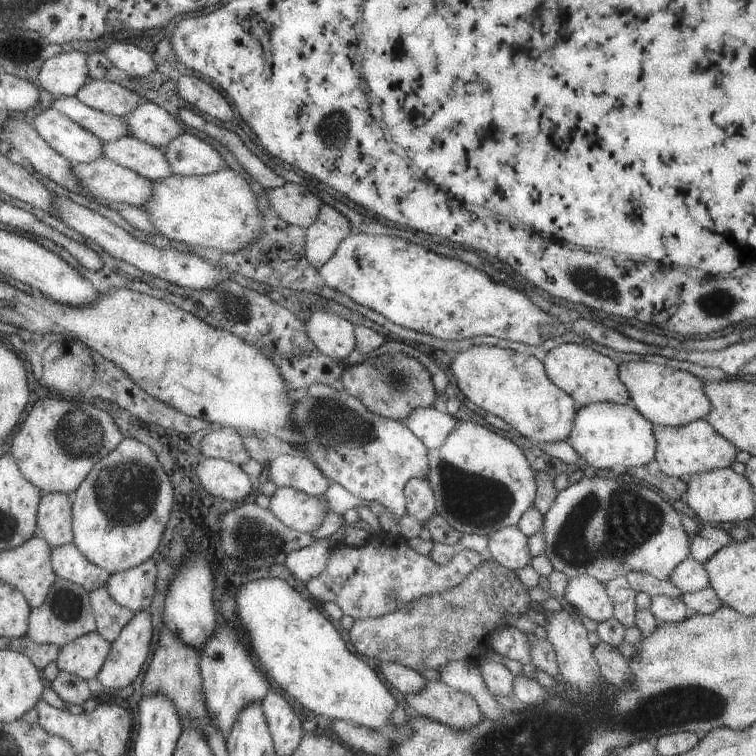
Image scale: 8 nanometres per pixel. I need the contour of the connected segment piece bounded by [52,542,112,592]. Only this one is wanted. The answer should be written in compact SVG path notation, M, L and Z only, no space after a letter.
M75 542L53 548L53 568L57 576L85 587L89 592L108 586L112 577L108 570L93 564Z

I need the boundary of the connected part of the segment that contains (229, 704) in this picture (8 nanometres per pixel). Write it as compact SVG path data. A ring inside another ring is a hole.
M223 622L213 634L213 638L209 638L209 644L205 646L205 654L202 654L200 665L204 678L207 710L212 714L217 728L228 737L231 730L235 728L241 712L253 702L263 702L267 698L271 684L267 676L257 668L257 664L251 662L249 648L243 644L235 628L229 626L227 622Z

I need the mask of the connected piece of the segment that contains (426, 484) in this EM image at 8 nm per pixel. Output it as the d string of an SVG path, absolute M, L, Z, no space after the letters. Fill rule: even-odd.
M412 479L406 485L408 514L425 523L438 513L437 497L429 479Z

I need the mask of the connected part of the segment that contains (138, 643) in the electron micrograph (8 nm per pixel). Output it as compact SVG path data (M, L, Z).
M149 611L136 613L135 618L112 643L104 669L97 676L105 688L125 688L137 680L151 654L153 624Z

